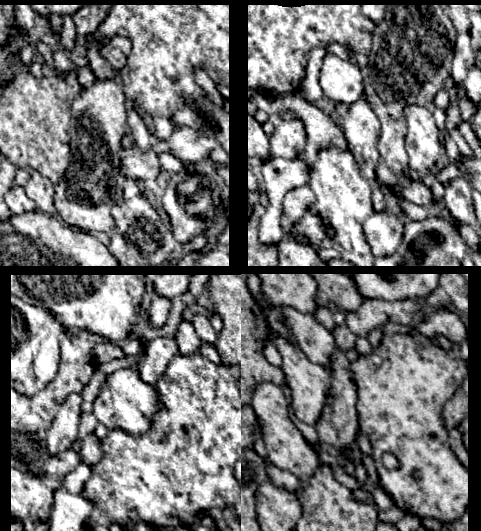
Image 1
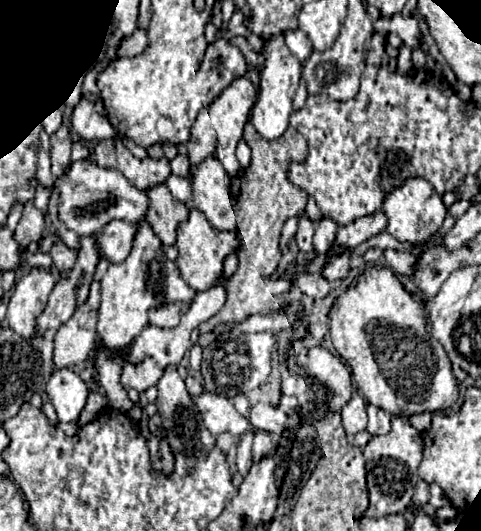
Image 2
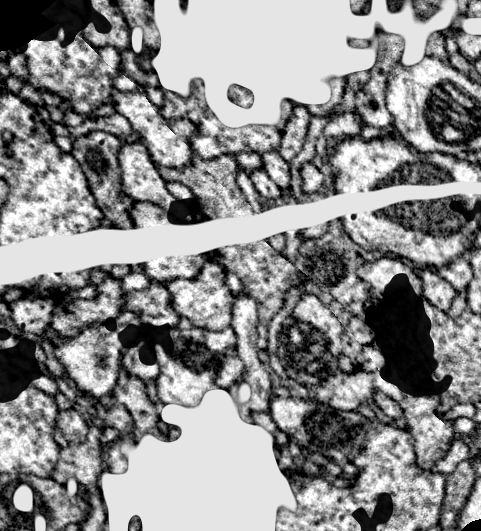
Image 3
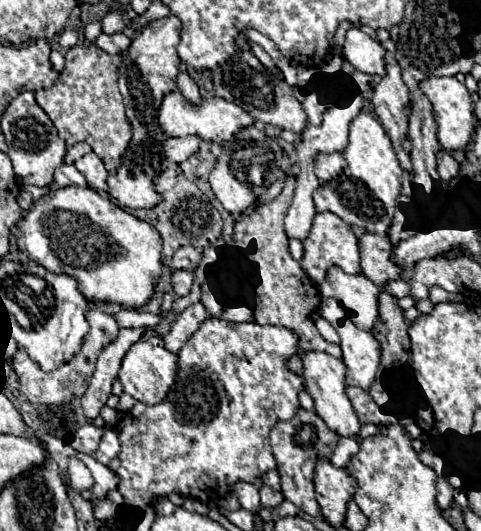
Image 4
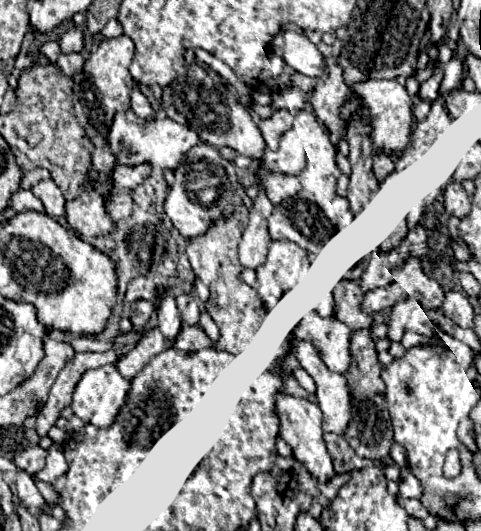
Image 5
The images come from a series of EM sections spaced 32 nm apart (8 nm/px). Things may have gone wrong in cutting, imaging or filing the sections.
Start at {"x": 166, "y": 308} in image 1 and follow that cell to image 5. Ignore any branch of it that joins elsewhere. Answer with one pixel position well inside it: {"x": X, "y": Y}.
{"x": 142, "y": 310}

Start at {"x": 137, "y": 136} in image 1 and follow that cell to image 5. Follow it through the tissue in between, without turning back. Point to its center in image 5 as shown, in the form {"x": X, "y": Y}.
{"x": 139, "y": 105}

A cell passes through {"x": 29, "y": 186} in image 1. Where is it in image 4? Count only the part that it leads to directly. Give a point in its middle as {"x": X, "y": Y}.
{"x": 91, "y": 166}

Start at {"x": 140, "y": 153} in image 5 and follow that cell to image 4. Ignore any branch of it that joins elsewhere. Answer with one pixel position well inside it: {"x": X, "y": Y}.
{"x": 214, "y": 119}

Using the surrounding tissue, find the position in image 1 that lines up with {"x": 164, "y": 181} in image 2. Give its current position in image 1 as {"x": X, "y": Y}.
{"x": 349, "y": 316}

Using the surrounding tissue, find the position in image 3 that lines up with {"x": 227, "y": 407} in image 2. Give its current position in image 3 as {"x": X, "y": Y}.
{"x": 337, "y": 380}

